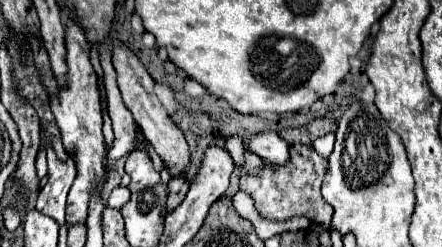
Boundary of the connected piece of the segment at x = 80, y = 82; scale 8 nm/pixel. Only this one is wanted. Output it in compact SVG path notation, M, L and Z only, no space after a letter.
M66 19L66 45L68 45L68 87L60 89L58 97L50 99L52 113L62 133L64 147L76 159L76 179L68 193L66 205L66 225L86 223L88 215L88 199L92 197L98 181L104 175L102 155L104 155L104 137L102 137L102 107L100 107L100 91L98 91L98 75L90 63L90 49L84 41L84 35L76 25L68 25Z

